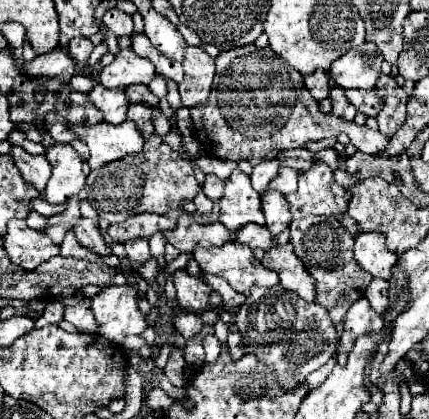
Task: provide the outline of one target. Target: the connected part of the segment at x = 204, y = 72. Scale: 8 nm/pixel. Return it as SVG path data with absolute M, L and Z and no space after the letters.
M203 47L185 49L185 77L179 83L181 101L185 107L195 107L209 97L215 77L215 61L203 51Z

